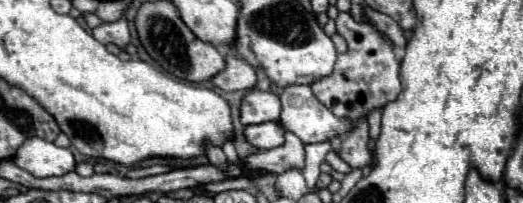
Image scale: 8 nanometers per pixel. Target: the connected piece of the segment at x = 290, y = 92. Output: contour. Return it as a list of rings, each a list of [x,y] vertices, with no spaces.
[[[286,86],[280,100],[282,126],[296,134],[304,144],[324,142],[354,128],[350,120],[336,118],[326,106],[322,106],[310,92],[310,86]]]

